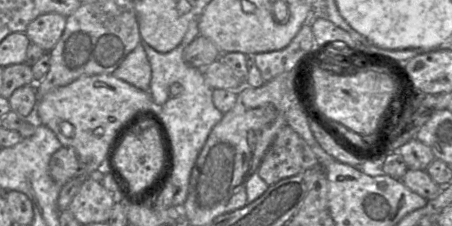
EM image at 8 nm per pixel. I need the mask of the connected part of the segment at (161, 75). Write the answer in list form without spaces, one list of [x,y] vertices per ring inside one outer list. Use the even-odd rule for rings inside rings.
[[[198,20],[190,23],[181,43],[168,53],[159,53],[147,43],[141,41],[122,61],[112,75],[132,86],[148,91],[153,106],[158,108],[168,130],[173,151],[173,172],[169,183],[175,186],[174,207],[182,207],[188,192],[191,171],[212,128],[223,118],[213,103],[213,89],[205,82],[203,70],[187,64],[183,59],[185,48],[198,36]],[[173,83],[180,83],[183,92],[170,98],[169,88]]]

